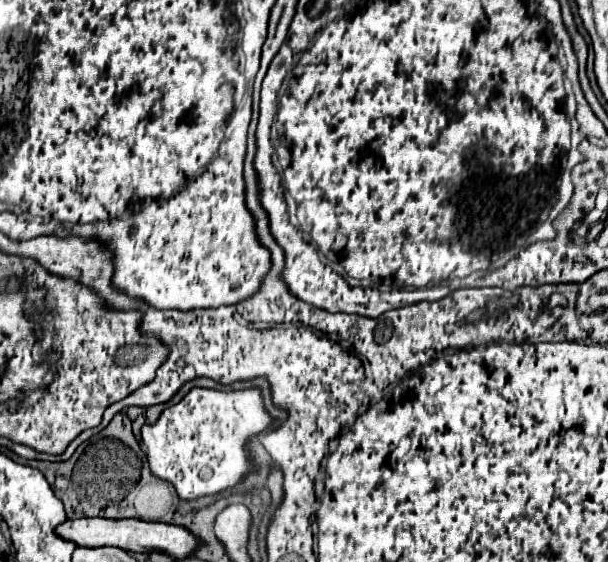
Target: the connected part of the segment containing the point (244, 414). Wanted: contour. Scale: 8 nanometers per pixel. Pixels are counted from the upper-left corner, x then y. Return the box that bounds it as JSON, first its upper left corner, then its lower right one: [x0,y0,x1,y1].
[140,387,273,501]

